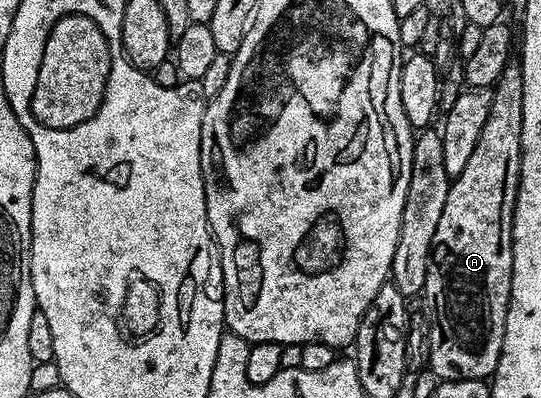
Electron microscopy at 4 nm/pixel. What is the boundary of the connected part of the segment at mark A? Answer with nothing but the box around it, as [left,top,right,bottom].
[424,63,524,381]

